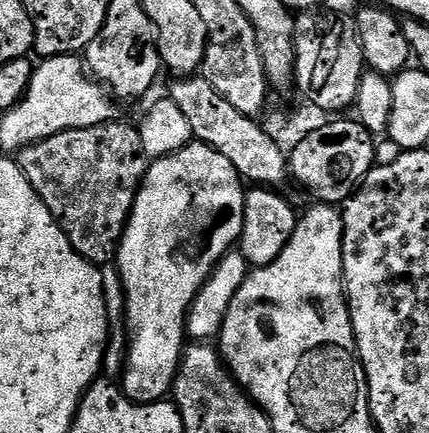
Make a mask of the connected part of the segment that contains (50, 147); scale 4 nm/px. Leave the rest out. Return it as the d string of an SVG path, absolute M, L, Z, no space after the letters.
M109 121L97 127L63 131L54 137L32 143L18 155L26 181L34 185L34 193L42 197L42 201L66 233L70 245L74 245L74 249L86 261L97 265L108 265L115 260L116 248L119 247L120 238L124 236L124 227L132 216L136 193L140 190L140 182L144 180L150 162L142 147L139 126L132 124L131 127L128 123L116 122Z

